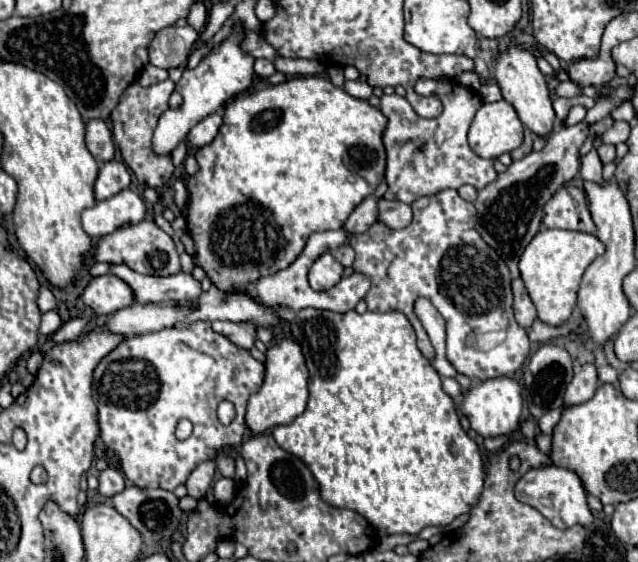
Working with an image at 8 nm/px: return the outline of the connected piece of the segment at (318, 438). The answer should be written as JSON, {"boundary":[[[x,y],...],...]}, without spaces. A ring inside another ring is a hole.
{"boundary":[[[303,309],[291,317],[291,335],[293,339],[307,351],[307,363],[311,363],[309,371],[309,403],[305,413],[301,413],[297,419],[293,419],[289,425],[277,425],[271,429],[273,439],[277,445],[295,457],[299,457],[313,473],[315,481],[319,483],[319,493],[321,499],[331,503],[333,507],[345,507],[351,511],[357,511],[363,515],[369,525],[379,531],[379,535],[391,535],[391,533],[409,533],[417,535],[423,527],[433,525],[433,527],[447,527],[451,521],[463,513],[469,513],[471,507],[477,503],[481,491],[484,489],[485,468],[477,443],[463,431],[461,433],[461,423],[455,413],[455,405],[451,397],[441,389],[441,379],[439,373],[433,369],[433,365],[421,355],[421,351],[415,345],[415,331],[407,317],[399,311],[391,313],[375,313],[375,311],[365,311],[359,315],[357,311],[347,311],[343,315],[331,313],[331,311],[319,311],[319,309]]]}

